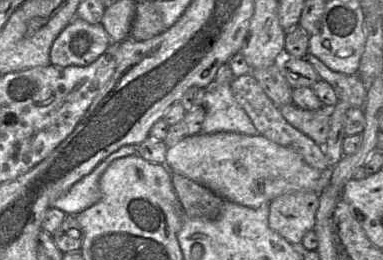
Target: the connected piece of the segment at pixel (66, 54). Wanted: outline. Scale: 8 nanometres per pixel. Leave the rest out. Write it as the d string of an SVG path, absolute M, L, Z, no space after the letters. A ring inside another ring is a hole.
M75 17L56 37L50 49L55 67L88 66L109 47L111 39L102 23L90 24Z

